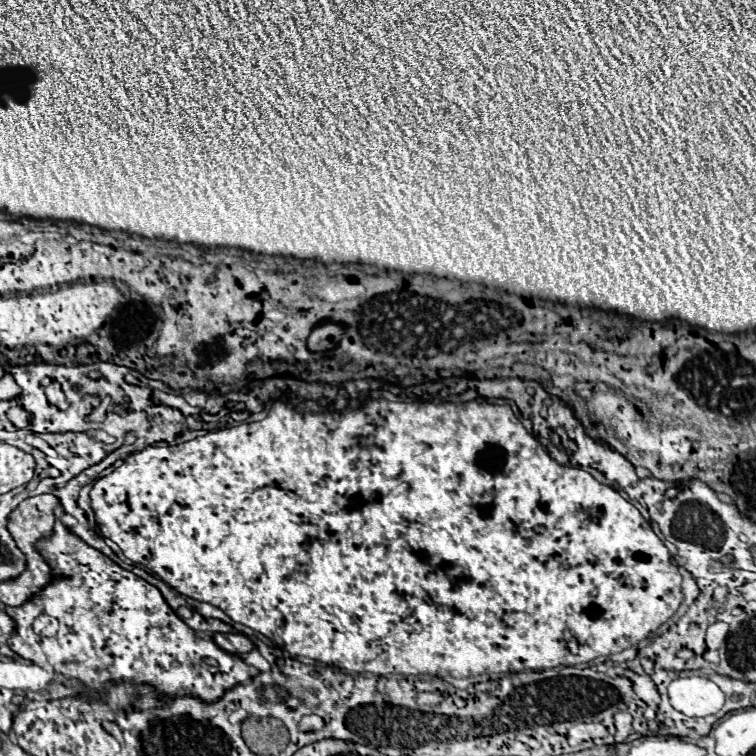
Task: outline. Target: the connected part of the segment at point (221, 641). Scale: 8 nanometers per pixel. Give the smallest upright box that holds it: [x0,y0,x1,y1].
[214,634,256,654]

